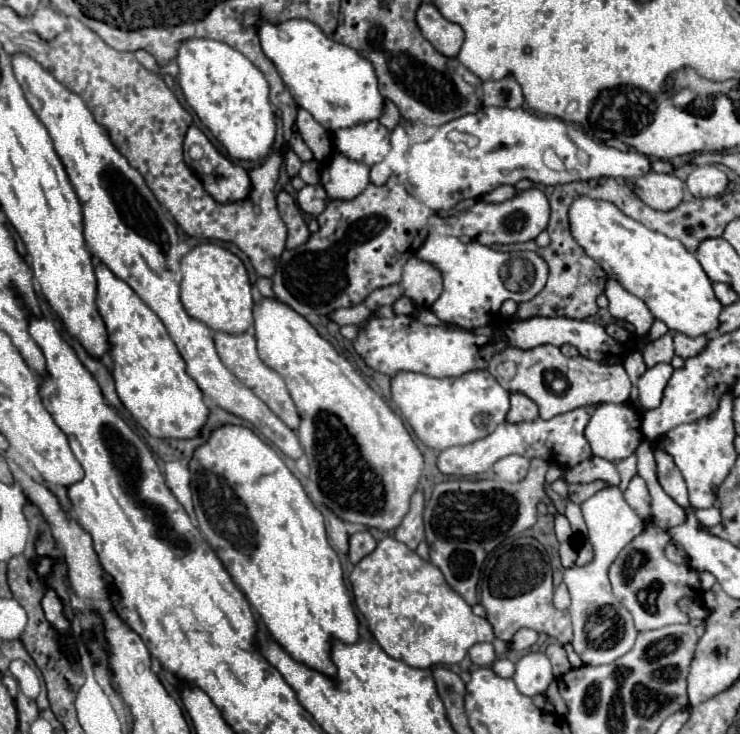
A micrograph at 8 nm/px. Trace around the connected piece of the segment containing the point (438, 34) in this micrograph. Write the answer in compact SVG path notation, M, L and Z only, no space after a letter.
M420 4L418 12L416 12L416 24L422 30L422 36L444 56L456 56L462 40L464 40L464 32L458 24L446 20L440 10L434 4Z

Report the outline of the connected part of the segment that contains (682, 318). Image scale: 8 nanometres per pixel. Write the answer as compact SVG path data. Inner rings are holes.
M578 196L568 212L570 232L584 252L600 264L608 278L620 282L630 294L642 298L654 318L662 320L670 330L686 336L710 334L718 328L722 304L716 300L712 282L700 262L688 252L680 240L668 238L620 212L612 202Z

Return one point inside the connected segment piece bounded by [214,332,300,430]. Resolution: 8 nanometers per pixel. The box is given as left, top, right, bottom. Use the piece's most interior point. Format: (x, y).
(238, 352)

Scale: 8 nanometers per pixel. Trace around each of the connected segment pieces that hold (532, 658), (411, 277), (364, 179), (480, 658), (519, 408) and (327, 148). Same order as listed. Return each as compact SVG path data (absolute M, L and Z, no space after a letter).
M528 652L516 662L516 672L512 678L524 696L544 694L554 682L550 660L544 652Z
M412 256L402 270L402 288L404 294L414 300L418 306L432 304L442 294L442 276L440 272L428 264Z
M334 154L334 158L324 164L320 182L332 200L352 200L368 186L370 168L366 164L348 160L346 156Z
M474 644L468 650L468 656L470 656L472 664L476 664L476 666L490 666L496 660L492 644Z
M520 392L510 394L510 410L506 416L508 422L524 422L524 420L530 422L536 418L538 418L538 406L528 396Z
M302 108L298 110L296 128L298 128L300 136L304 138L304 142L308 144L308 148L312 150L314 160L324 162L332 154L332 138L330 138L330 134Z

